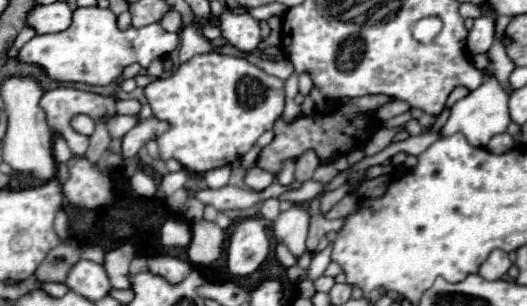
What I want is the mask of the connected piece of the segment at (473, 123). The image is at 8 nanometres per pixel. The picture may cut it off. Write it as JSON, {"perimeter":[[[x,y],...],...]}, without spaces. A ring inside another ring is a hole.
{"perimeter":[[[487,78],[477,90],[471,90],[465,98],[461,98],[459,102],[453,104],[449,120],[441,128],[441,138],[461,132],[461,134],[465,134],[465,138],[471,146],[485,148],[493,136],[503,134],[507,130],[509,122],[511,122],[511,118],[509,118],[509,110],[507,110],[507,92],[499,86],[499,82],[495,78]]]}

